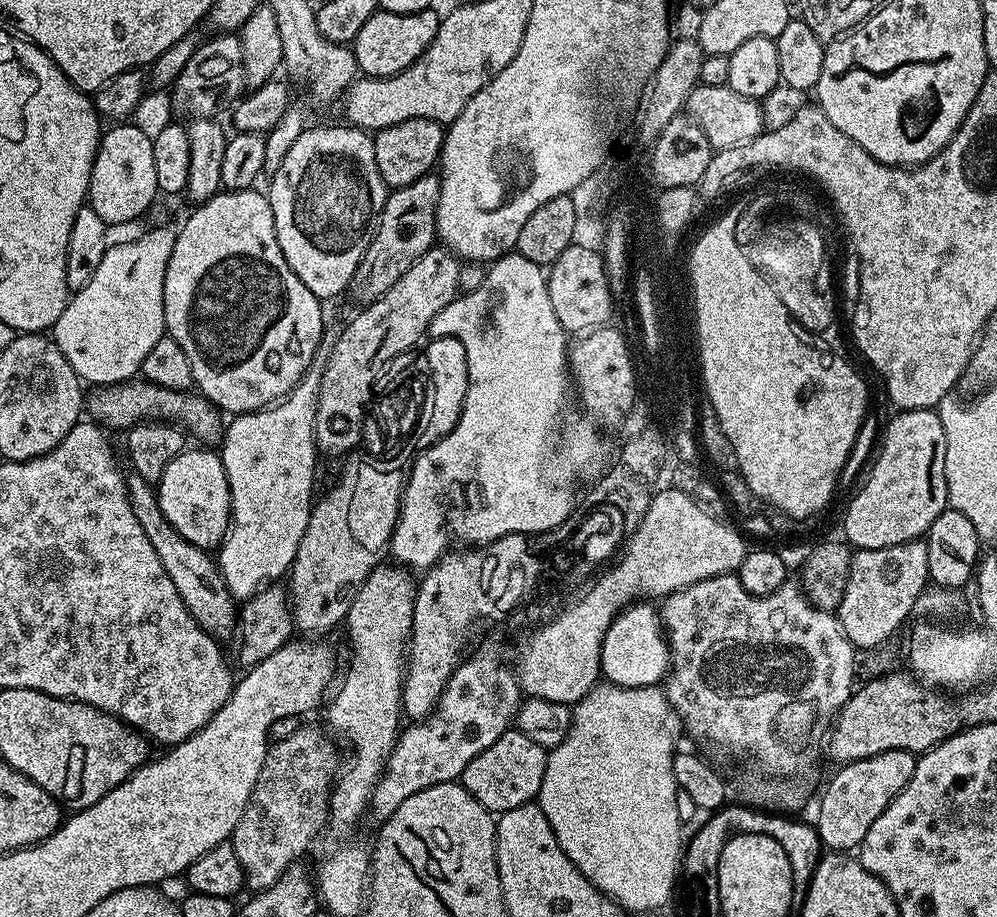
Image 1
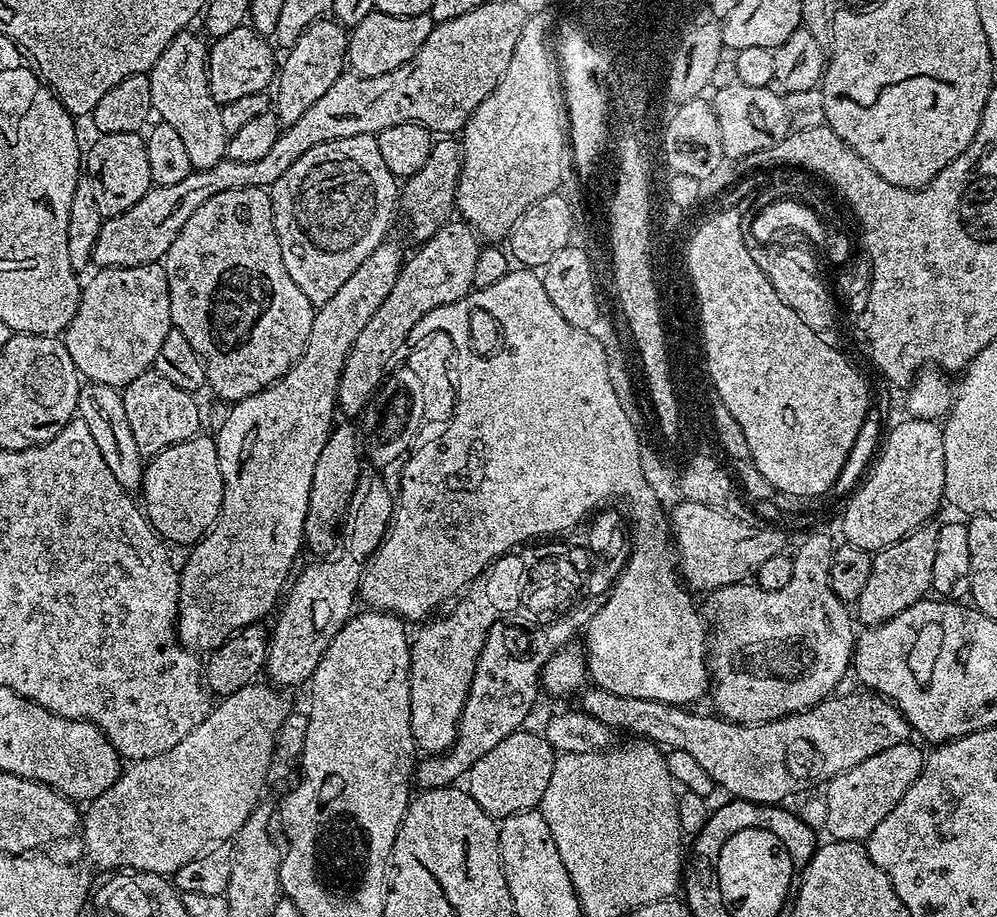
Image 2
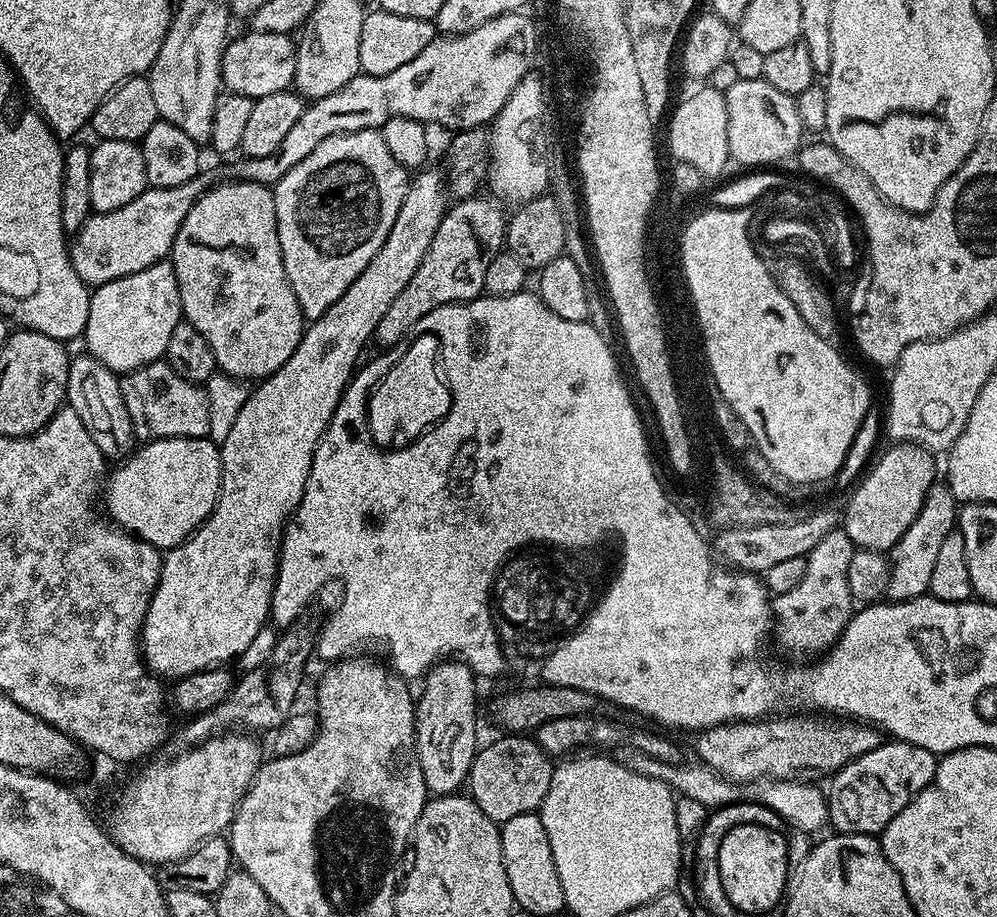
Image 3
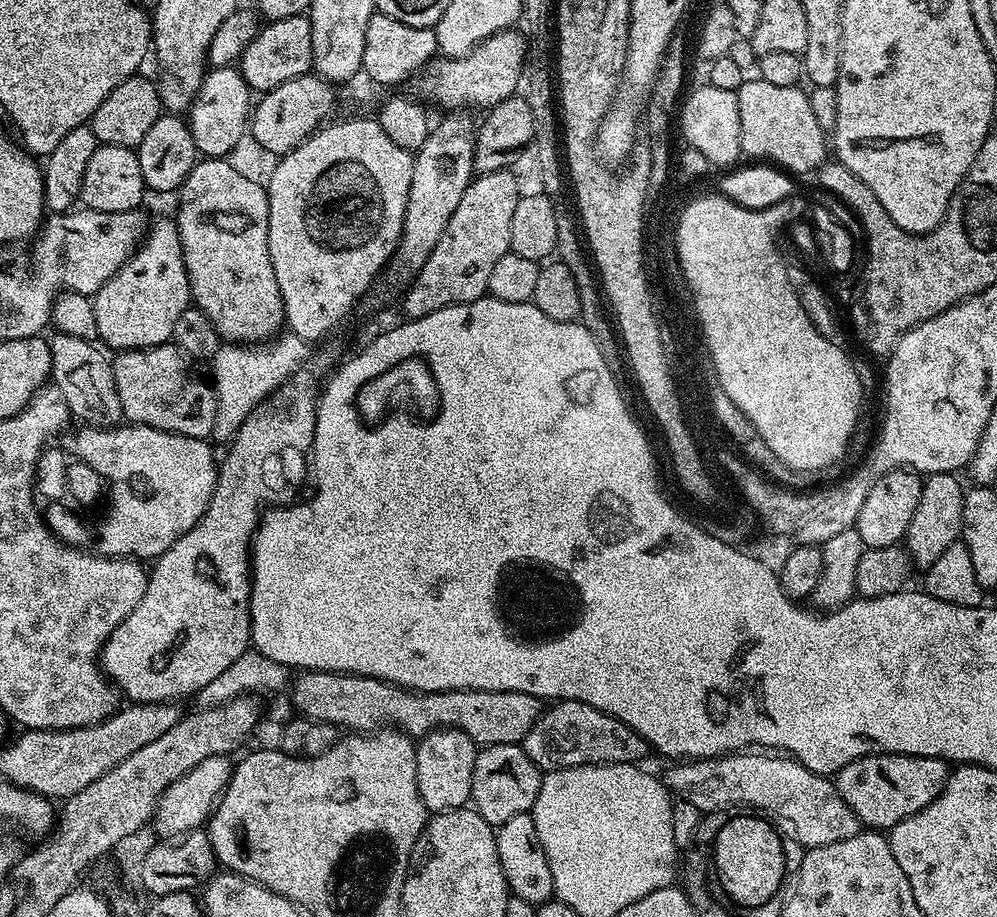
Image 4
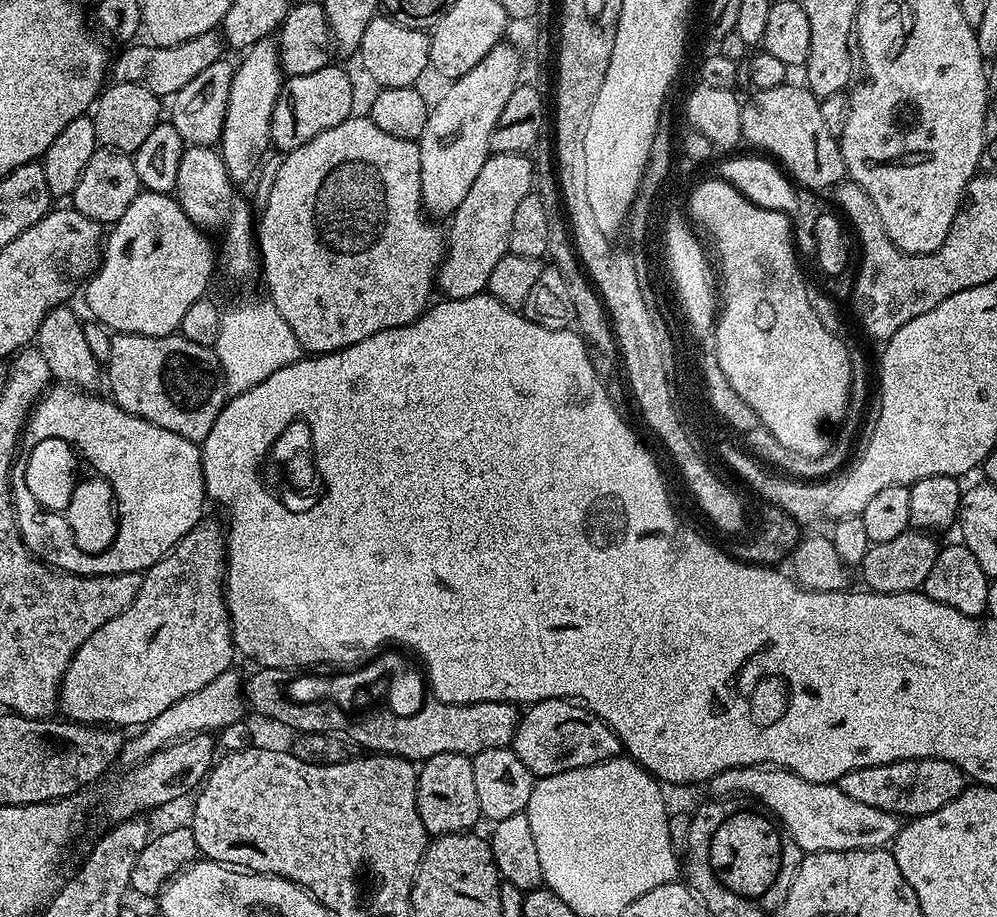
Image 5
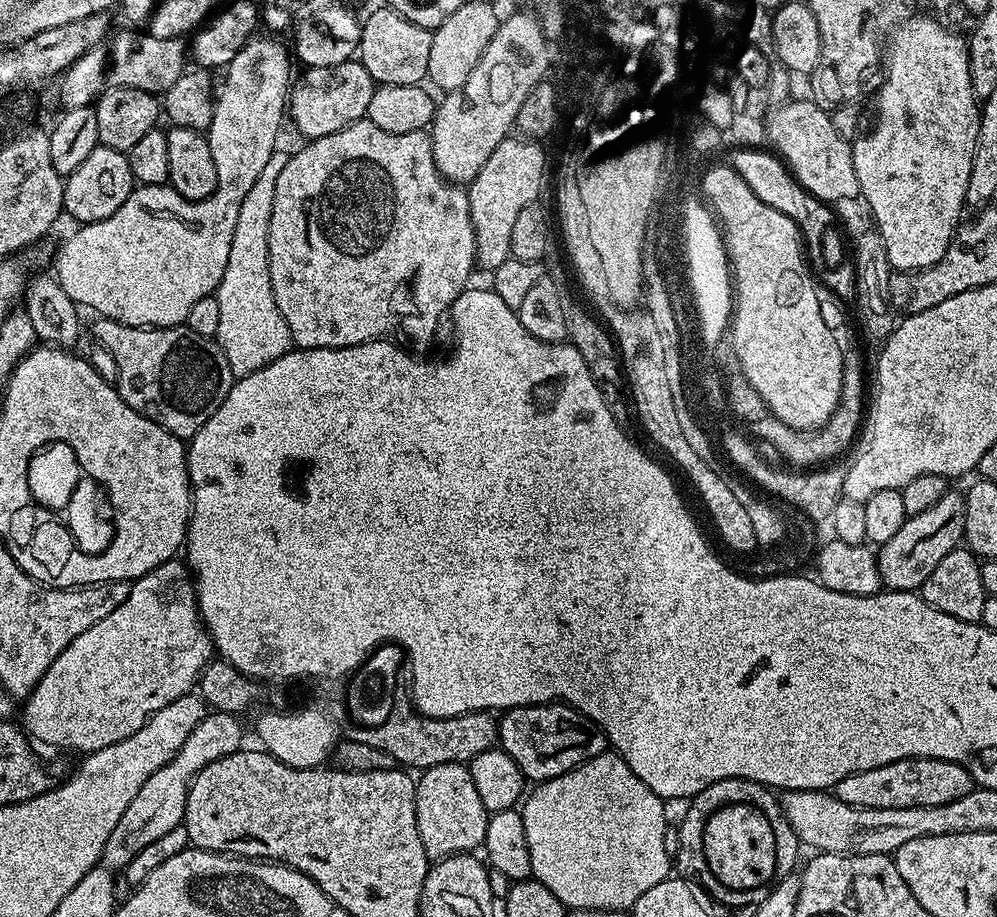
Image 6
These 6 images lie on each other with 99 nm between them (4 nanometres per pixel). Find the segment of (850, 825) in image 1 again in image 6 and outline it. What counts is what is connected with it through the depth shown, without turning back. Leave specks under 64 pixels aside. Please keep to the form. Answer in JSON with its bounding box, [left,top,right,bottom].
[834,760,974,808]

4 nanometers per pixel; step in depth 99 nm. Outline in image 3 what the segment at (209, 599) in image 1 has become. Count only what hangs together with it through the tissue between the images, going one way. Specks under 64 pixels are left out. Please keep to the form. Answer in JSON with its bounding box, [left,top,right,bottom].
[66,354,134,462]

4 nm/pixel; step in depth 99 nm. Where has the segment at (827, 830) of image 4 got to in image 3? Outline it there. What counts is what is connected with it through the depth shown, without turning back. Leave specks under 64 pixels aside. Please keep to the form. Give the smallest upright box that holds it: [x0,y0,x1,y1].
[614,742,829,832]

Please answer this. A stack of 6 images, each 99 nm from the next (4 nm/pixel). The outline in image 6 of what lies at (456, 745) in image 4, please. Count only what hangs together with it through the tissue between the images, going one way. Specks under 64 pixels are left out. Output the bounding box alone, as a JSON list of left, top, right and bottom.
[416,764,489,861]

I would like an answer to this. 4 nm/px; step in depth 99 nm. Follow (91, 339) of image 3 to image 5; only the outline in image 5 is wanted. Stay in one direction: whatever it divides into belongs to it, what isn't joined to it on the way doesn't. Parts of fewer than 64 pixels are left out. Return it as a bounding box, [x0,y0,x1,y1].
[82,191,218,336]

